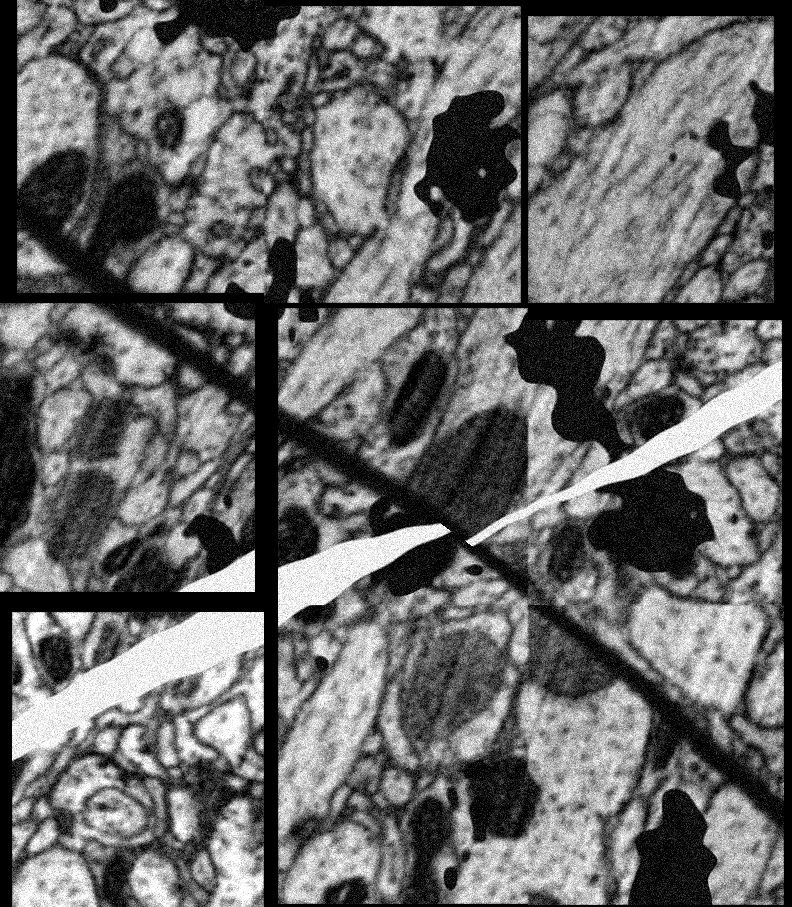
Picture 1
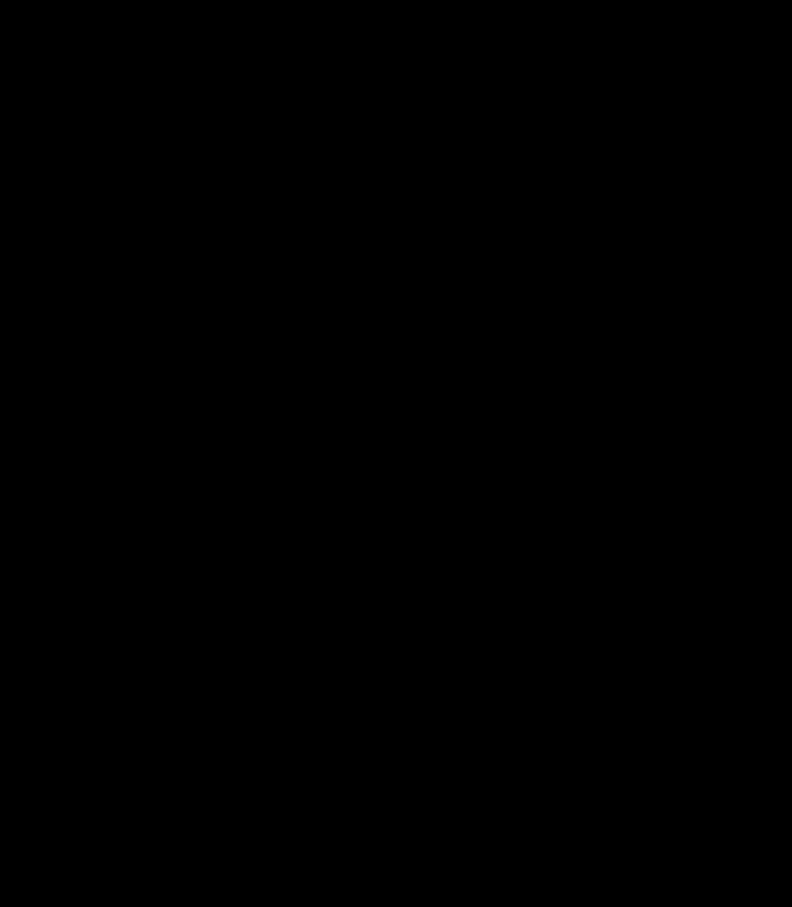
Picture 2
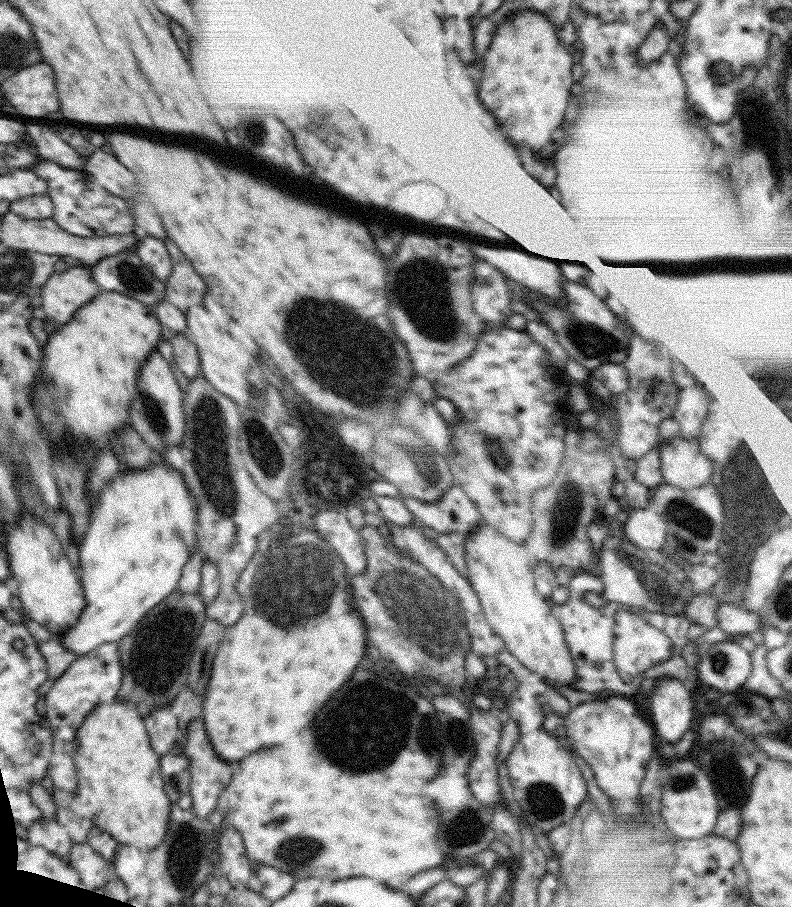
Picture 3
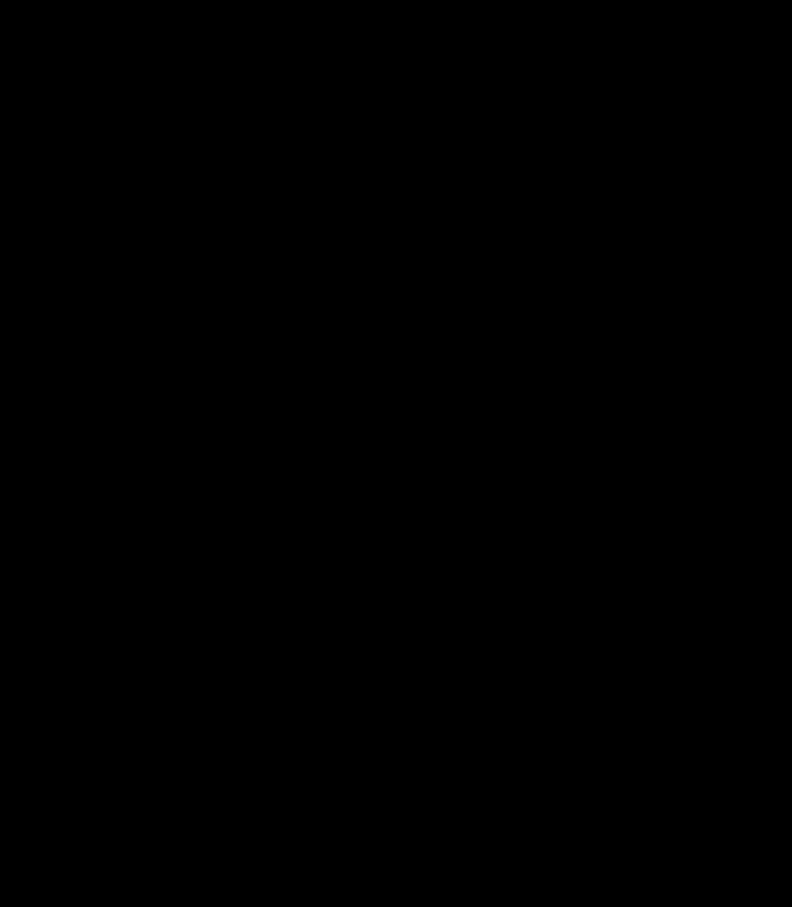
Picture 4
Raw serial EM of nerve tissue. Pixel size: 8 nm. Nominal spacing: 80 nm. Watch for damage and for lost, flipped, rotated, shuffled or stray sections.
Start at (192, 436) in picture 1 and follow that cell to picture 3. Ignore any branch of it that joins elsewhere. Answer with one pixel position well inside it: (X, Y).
(651, 397)

